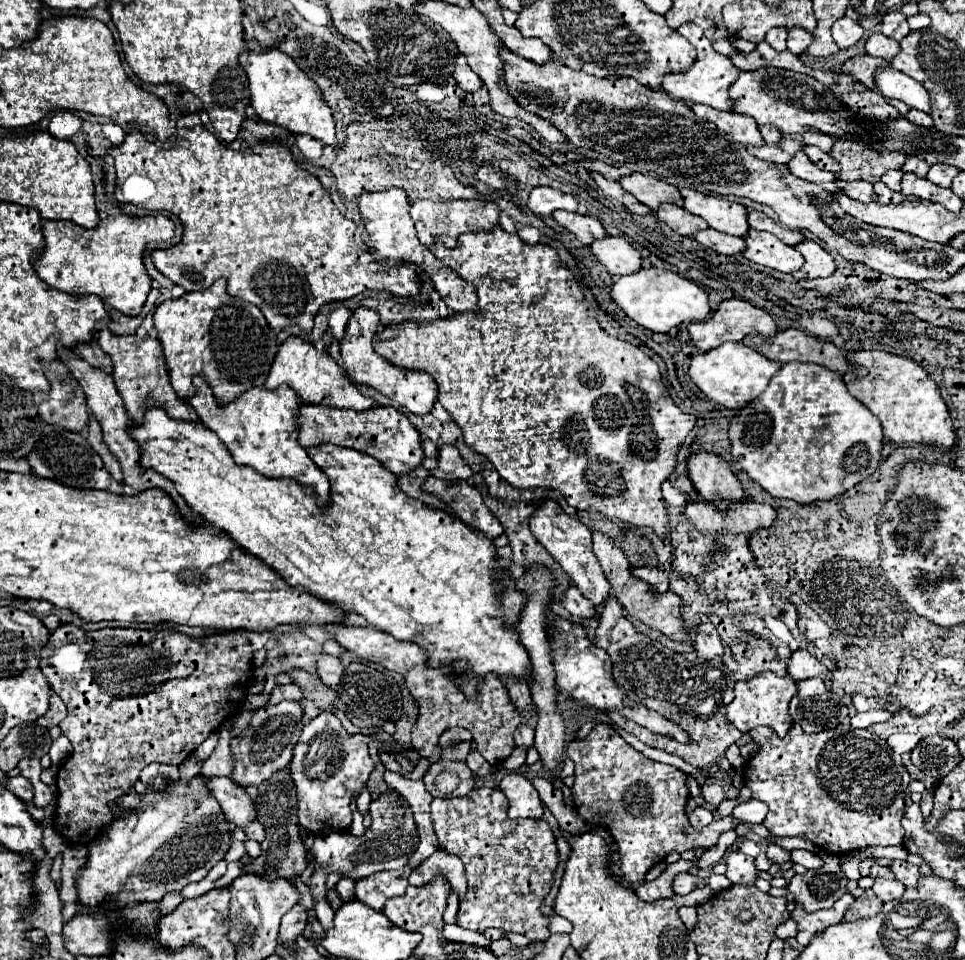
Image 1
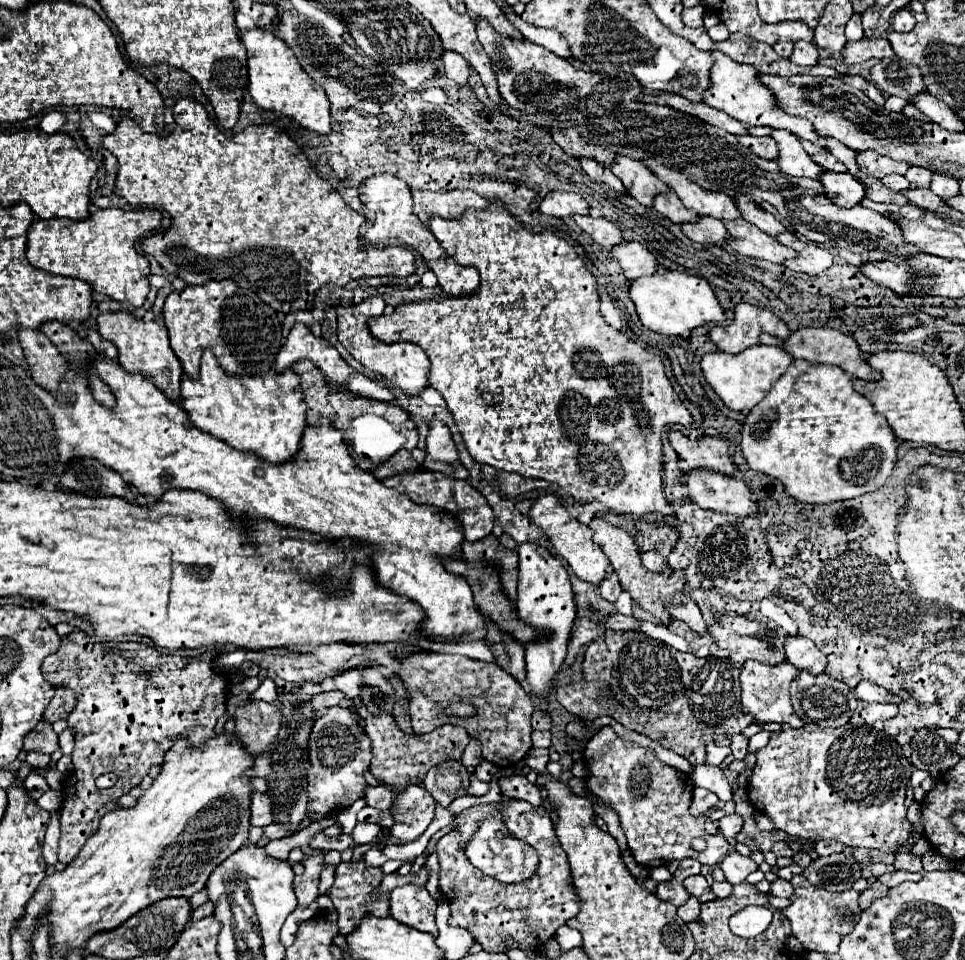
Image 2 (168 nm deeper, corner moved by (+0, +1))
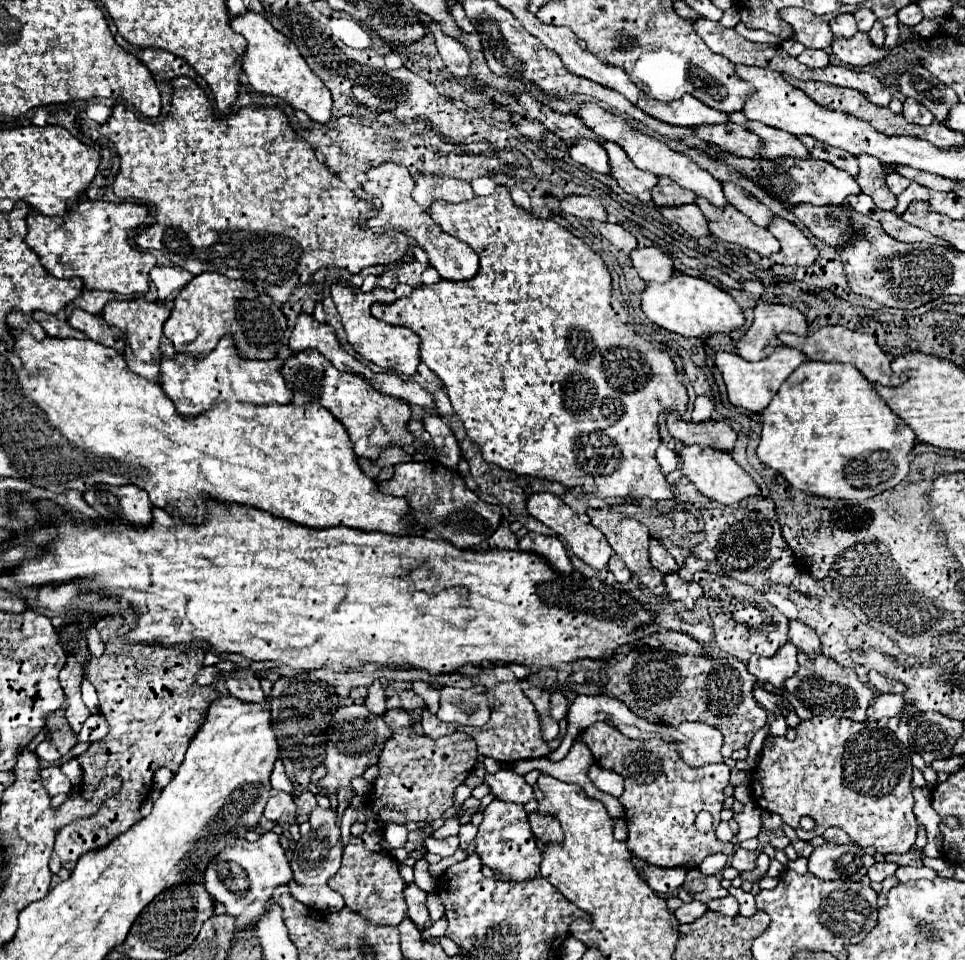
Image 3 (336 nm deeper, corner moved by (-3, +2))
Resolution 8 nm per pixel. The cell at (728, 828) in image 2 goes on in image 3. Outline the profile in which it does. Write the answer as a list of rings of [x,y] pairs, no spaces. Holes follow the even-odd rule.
[[[747,802],[743,806],[743,812],[733,816],[739,824],[739,832],[737,832],[737,840],[749,840],[755,838],[761,832],[761,808],[755,802]]]

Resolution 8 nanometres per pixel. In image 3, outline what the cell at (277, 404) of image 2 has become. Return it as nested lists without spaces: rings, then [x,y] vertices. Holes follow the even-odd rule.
[[[223,336],[213,352],[201,358],[189,358],[185,354],[175,354],[175,358],[161,360],[161,378],[159,384],[163,392],[173,400],[177,412],[181,416],[199,416],[211,410],[217,402],[225,402],[227,398],[235,398],[239,402],[251,404],[287,404],[293,394],[285,384],[281,374],[283,360],[243,360],[237,356],[231,336]]]

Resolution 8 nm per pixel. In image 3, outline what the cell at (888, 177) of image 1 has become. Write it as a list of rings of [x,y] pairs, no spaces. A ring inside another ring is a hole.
[[[887,174],[887,186],[889,186],[889,190],[897,196],[897,194],[901,194],[907,186],[909,186],[909,180],[907,178],[903,178],[903,176],[899,176],[899,174]]]

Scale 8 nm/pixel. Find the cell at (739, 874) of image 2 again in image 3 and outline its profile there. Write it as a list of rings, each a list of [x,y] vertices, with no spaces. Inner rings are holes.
[[[737,848],[731,856],[731,866],[739,872],[751,872],[755,868],[755,860],[757,860],[757,852],[747,852],[743,848]]]

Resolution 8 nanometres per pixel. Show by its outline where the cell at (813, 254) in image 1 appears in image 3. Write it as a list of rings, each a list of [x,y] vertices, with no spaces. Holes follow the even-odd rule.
[[[775,218],[769,224],[769,232],[781,244],[781,250],[775,256],[771,256],[773,262],[791,266],[811,266],[819,258],[819,248],[811,244],[795,224],[783,218]]]

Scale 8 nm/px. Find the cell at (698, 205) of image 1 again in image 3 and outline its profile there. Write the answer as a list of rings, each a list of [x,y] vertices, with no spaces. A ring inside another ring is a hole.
[[[593,102],[581,106],[579,118],[581,118],[581,120],[587,124],[587,128],[591,128],[599,138],[619,144],[619,146],[627,152],[627,156],[633,160],[633,164],[635,164],[637,168],[647,170],[647,172],[653,172],[653,174],[657,174],[657,176],[667,176],[667,178],[671,178],[671,180],[677,182],[681,188],[691,190],[691,192],[695,192],[695,194],[701,196],[701,198],[707,198],[715,208],[725,208],[725,206],[727,206],[727,198],[725,198],[725,194],[723,194],[721,182],[715,180],[709,172],[701,170],[701,168],[699,168],[693,160],[689,160],[687,156],[671,150],[667,144],[663,144],[663,142],[659,142],[659,140],[655,140],[655,138],[651,138],[651,136],[647,136],[647,134],[637,132],[637,130],[631,128],[623,118],[617,118],[617,116],[605,112],[603,108],[599,108],[599,106],[593,104]]]

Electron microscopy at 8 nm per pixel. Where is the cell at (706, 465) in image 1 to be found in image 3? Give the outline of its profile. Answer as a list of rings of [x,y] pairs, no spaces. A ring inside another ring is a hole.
[[[669,414],[667,428],[675,440],[681,440],[687,446],[701,444],[701,446],[709,446],[721,452],[733,452],[733,446],[737,440],[737,434],[729,428],[729,424],[721,420],[693,424],[693,422],[683,422],[675,414]]]

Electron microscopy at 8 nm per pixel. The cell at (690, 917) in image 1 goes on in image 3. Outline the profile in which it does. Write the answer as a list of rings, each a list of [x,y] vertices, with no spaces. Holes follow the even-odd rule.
[[[689,902],[689,904],[683,904],[681,908],[677,908],[675,916],[677,916],[679,922],[695,922],[705,912],[707,912],[707,904],[703,904],[703,902]]]

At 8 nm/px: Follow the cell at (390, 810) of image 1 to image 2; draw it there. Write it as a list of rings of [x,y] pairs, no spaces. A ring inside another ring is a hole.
[[[422,785],[408,787],[390,807],[396,819],[394,827],[390,827],[392,837],[404,843],[418,839],[434,819],[434,809],[436,801]]]

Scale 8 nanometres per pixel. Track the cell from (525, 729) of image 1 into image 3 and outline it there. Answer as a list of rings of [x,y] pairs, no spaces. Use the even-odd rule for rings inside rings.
[[[553,692],[551,694],[551,704],[549,704],[549,712],[553,720],[561,720],[567,714],[567,696],[561,692]]]

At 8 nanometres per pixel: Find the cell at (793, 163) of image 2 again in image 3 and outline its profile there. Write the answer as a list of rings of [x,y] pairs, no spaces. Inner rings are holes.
[[[749,122],[749,130],[761,136],[761,140],[763,140],[761,156],[763,158],[769,158],[769,160],[785,160],[785,158],[805,160],[811,156],[807,152],[805,144],[789,132],[771,128],[767,124],[755,124],[755,122]]]

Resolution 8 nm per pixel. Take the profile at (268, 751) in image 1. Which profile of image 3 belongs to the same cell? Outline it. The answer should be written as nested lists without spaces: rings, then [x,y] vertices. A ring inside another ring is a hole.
[[[239,668],[235,674],[225,674],[225,682],[227,682],[227,688],[231,692],[231,696],[243,700],[243,702],[251,702],[251,704],[261,704],[265,706],[267,704],[267,698],[259,686],[259,680],[249,672],[249,670],[243,670]]]

